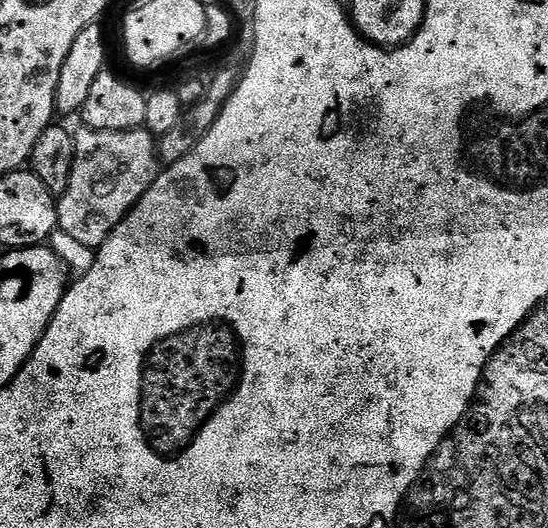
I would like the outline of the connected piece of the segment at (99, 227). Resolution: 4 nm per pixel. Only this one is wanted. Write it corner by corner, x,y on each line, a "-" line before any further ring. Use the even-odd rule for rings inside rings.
82,127
75,136
69,188
57,202
58,229
94,250
117,229
158,178
159,144
144,127
129,132

